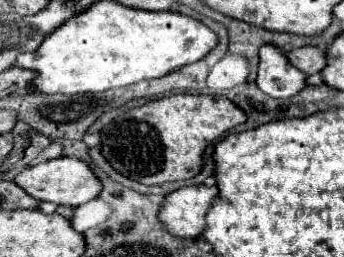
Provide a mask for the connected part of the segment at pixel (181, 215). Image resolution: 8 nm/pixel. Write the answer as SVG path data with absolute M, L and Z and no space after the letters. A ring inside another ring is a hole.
M208 185L182 187L166 195L160 211L160 221L172 235L196 239L204 231L206 211L210 209L210 203L216 197L218 197L216 187Z

